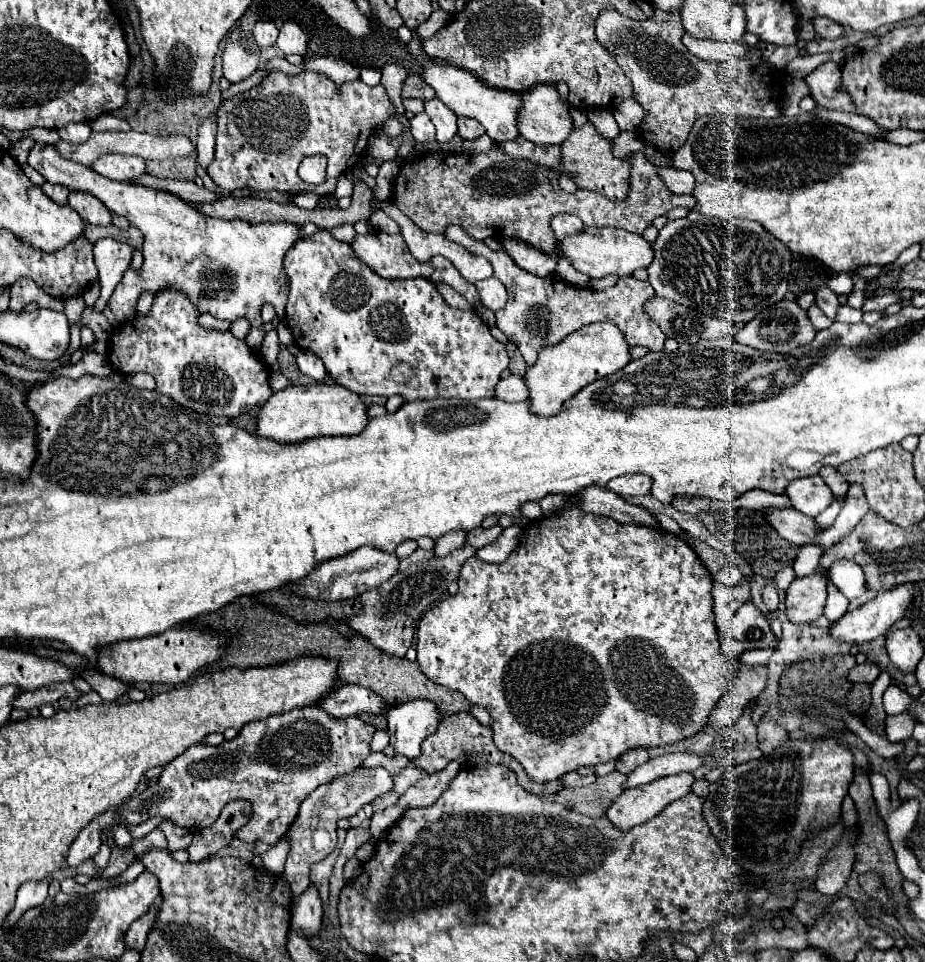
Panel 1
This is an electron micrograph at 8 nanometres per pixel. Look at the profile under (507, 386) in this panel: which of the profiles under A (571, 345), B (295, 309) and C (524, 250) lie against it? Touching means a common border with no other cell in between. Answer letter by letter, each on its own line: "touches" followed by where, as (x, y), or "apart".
A: touches (525, 387)
B: touches (494, 386)
C: apart

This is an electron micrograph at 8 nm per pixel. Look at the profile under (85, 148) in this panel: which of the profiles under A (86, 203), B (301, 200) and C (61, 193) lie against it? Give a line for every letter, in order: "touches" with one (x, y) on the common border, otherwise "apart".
A: apart
B: apart
C: apart

